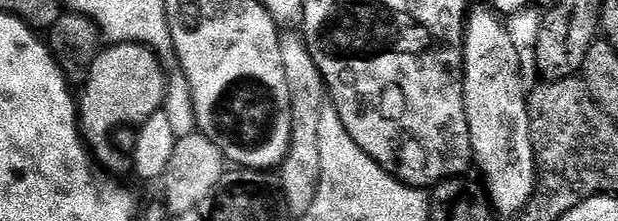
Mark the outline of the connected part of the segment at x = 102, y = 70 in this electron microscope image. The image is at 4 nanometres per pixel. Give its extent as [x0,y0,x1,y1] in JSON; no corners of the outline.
[76,42,168,180]

